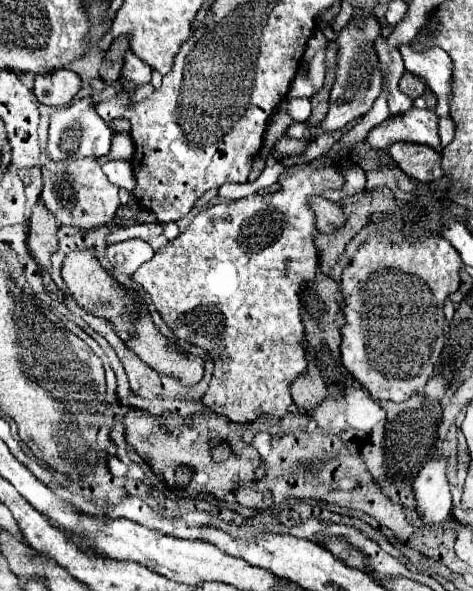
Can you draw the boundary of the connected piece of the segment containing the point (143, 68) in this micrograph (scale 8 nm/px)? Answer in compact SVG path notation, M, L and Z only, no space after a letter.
M127 52L125 66L121 70L121 84L143 86L147 82L151 82L151 68L143 60L139 60L133 52Z

